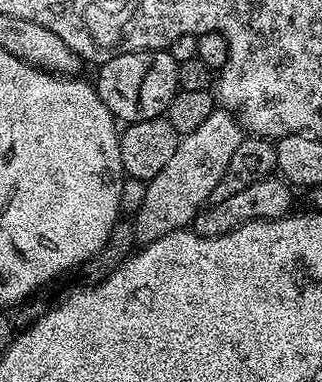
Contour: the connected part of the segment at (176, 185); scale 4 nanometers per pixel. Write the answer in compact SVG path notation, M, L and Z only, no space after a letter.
M217 110L209 114L209 118L193 130L193 134L182 137L165 170L161 170L157 178L146 181L144 201L133 214L136 241L145 245L157 238L165 238L165 234L176 232L178 228L187 228L210 201L213 186L217 186L217 182L221 182L221 174L229 170L233 150L241 146L243 139L245 129L230 110Z

